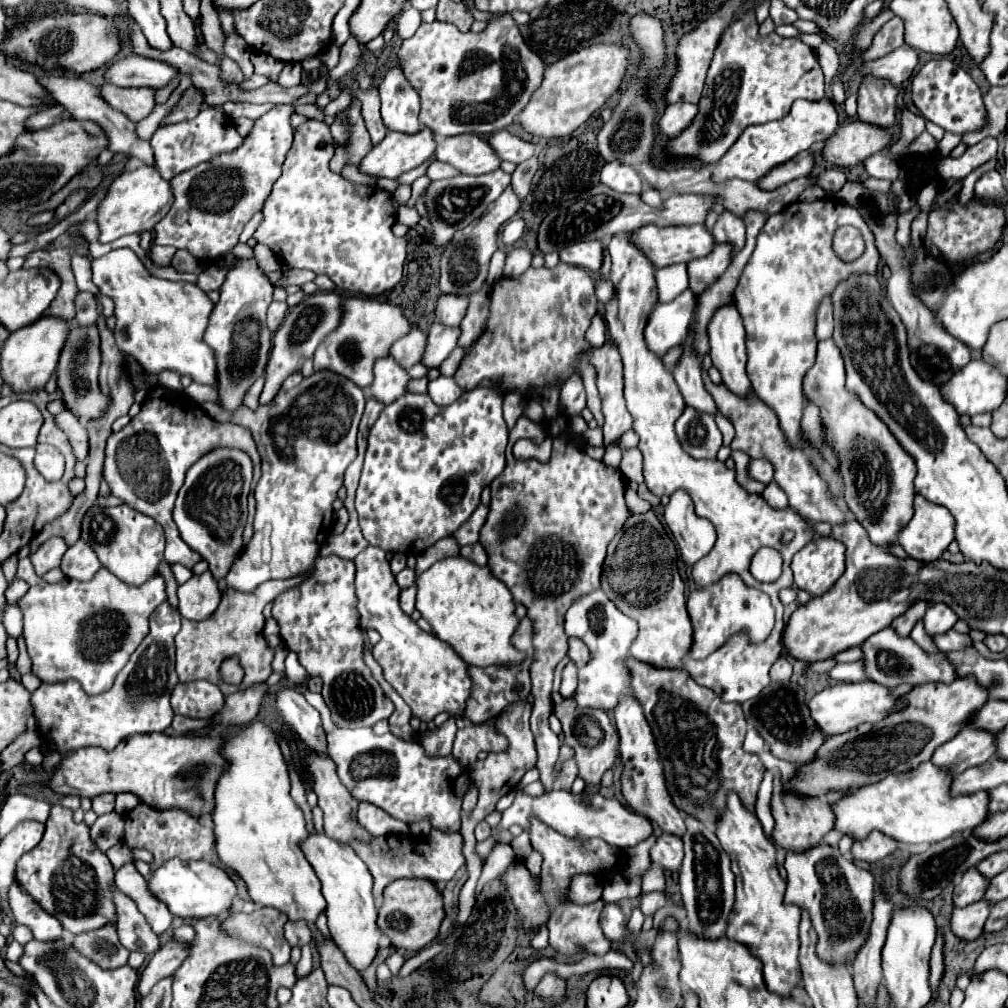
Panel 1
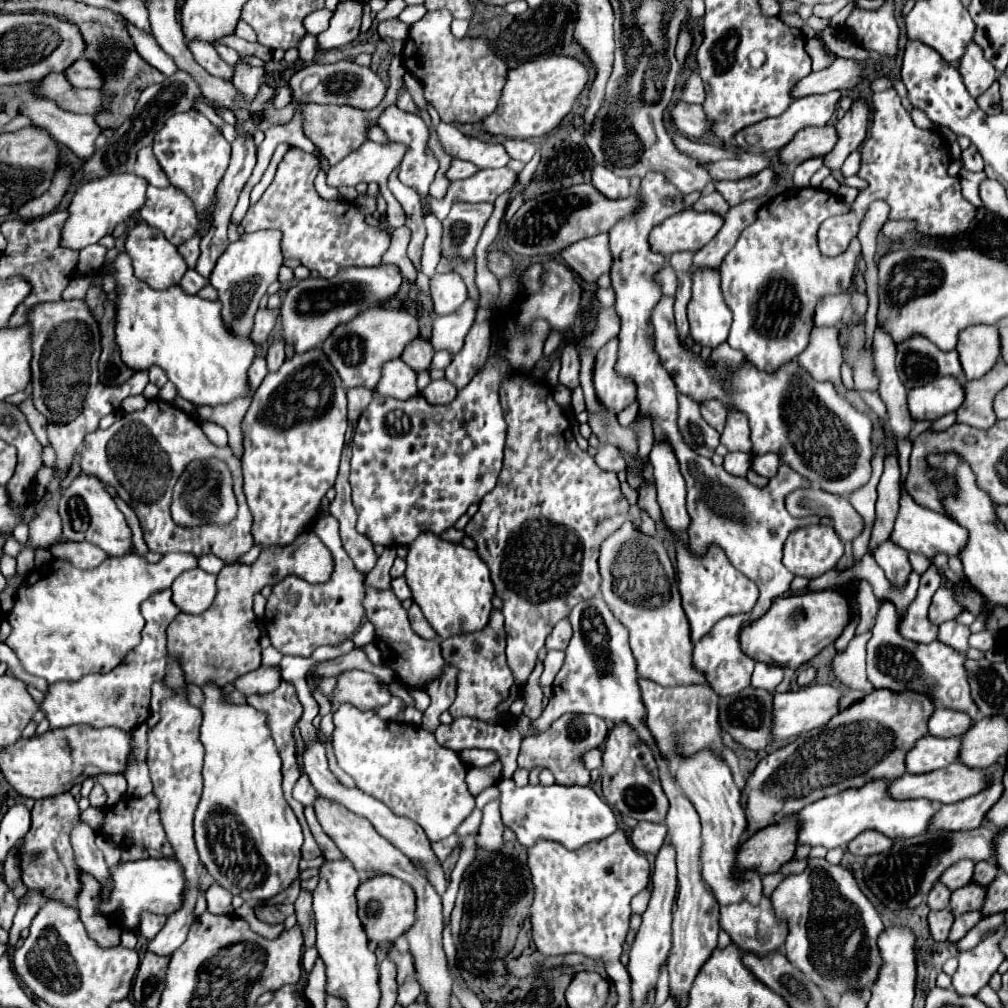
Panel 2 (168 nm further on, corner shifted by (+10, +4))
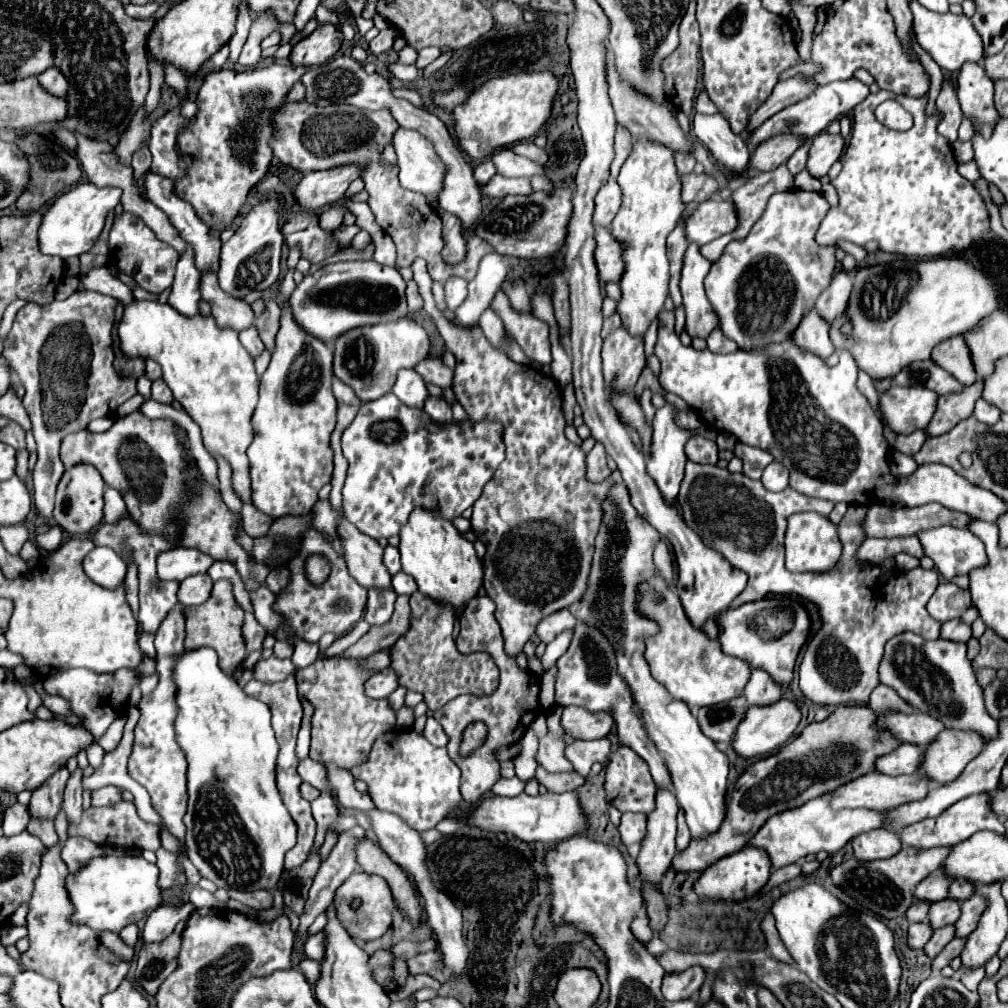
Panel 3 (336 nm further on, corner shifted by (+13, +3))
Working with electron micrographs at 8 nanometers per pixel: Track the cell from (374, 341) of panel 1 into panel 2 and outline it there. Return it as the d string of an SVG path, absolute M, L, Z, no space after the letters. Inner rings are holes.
M371 307L369 311L357 315L351 323L339 325L321 345L321 349L331 359L345 387L361 385L375 391L383 363L397 359L407 347L407 343L411 343L411 339L417 337L419 337L419 323L411 313L389 307Z

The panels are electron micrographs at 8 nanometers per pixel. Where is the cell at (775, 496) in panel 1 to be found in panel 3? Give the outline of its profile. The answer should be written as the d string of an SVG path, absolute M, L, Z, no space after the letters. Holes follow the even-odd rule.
M742 442L736 444L734 454L736 454L738 458L742 458L742 462L744 462L744 474L746 474L748 478L752 478L752 480L760 480L762 470L774 460L772 456L768 456L768 452L760 450L760 448L746 446L746 444L742 444Z

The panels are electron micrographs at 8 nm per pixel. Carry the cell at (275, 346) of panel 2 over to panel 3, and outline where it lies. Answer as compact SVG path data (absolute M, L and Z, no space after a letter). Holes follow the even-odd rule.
M266 300L266 310L262 316L256 318L256 328L260 330L260 338L264 342L264 346L268 348L268 352L274 352L276 346L276 334L280 328L280 308L274 300Z

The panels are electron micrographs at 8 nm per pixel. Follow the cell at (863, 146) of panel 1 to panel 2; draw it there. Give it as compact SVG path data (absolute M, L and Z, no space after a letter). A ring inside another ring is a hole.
M833 125L827 127L807 127L807 131L799 131L787 147L779 151L779 159L785 165L797 165L811 157L823 157L835 147L837 131Z

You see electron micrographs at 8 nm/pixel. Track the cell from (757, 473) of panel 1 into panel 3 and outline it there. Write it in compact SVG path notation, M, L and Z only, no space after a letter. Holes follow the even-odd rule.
M770 462L766 468L764 468L764 474L762 474L762 484L764 488L772 490L772 492L780 492L788 486L788 470L780 464L780 462Z

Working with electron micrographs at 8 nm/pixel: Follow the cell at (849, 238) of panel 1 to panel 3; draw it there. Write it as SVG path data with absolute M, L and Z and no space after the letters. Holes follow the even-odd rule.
M878 90L876 94L868 94L868 98L852 110L852 138L844 150L844 156L840 158L842 172L838 174L838 178L832 180L832 186L838 190L840 202L838 206L830 208L828 216L822 220L816 232L816 242L820 246L834 246L840 240L864 246L870 240L878 240L880 250L884 252L934 258L948 252L958 252L986 234L986 230L990 228L986 204L974 190L974 186L958 174L952 146L944 142L944 138L936 132L936 124L940 118L926 116L924 106L926 98L908 98L888 90ZM884 100L896 100L906 112L910 112L914 118L914 126L906 132L898 132L880 124L874 116L874 108Z

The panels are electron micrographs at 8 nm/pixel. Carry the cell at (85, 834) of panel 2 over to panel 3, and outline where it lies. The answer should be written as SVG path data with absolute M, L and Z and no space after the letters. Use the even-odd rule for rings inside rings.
M80 768L70 776L68 788L64 792L64 812L68 818L68 824L80 824L82 816L82 772Z

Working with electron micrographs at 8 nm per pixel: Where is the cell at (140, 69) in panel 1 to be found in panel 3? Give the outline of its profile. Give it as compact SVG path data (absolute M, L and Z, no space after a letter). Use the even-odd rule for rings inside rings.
M52 66L48 68L48 72L42 72L38 76L40 84L44 84L44 88L48 88L48 92L52 92L54 96L66 96L68 90L70 90L70 82L68 78L62 74L60 68Z

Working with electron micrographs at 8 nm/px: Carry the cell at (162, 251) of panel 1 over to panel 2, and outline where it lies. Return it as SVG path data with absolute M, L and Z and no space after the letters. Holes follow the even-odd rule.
M137 223L129 231L129 237L125 241L125 251L133 261L135 277L139 281L147 283L151 289L167 289L171 285L177 285L179 279L183 277L183 273L187 271L187 265L183 261L183 257L179 255L177 247L173 243L169 243L159 229L151 227L147 223Z

